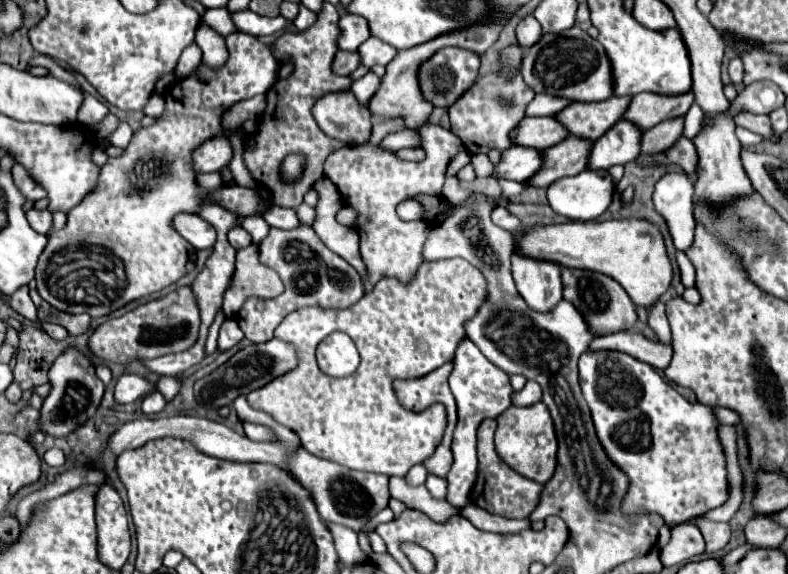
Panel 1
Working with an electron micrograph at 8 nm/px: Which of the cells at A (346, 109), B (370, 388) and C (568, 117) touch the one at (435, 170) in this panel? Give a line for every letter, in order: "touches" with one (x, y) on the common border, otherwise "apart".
A: touches (356, 144)
B: touches (396, 279)
C: apart

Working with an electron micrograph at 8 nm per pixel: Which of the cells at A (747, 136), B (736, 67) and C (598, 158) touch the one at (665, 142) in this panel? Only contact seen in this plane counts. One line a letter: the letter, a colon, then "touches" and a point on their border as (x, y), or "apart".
A: apart
B: apart
C: touches (639, 143)

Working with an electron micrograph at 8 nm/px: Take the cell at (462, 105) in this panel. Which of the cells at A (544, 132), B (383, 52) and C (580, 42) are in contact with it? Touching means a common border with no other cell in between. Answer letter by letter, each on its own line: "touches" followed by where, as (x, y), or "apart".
A: touches (514, 128)
B: apart
C: touches (526, 84)

